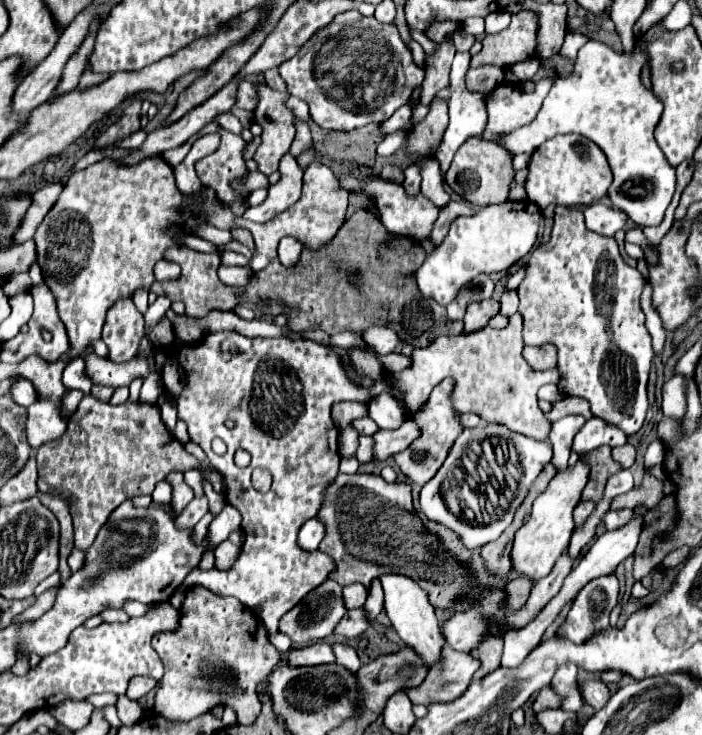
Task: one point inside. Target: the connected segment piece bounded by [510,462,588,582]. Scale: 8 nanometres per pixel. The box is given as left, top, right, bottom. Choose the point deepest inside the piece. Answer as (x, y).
(537, 546)

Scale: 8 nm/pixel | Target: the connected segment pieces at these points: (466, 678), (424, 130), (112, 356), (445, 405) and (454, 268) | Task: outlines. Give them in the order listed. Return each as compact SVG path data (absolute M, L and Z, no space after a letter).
M448 644L442 648L442 658L434 668L430 668L426 680L416 688L406 688L412 704L432 704L452 702L470 684L472 674L478 670L480 662L470 654L458 652Z
M434 98L430 104L428 116L412 130L408 140L408 152L428 154L434 152L442 140L442 134L448 126L448 106L444 98Z
M120 300L107 312L101 337L108 347L108 360L120 364L138 354L144 338L144 318L132 300Z
M442 380L430 394L428 402L424 404L422 410L414 412L414 416L410 416L410 420L414 420L420 428L420 436L402 452L398 452L394 456L398 468L416 484L424 486L430 478L434 478L434 474L438 472L438 468L442 466L442 462L448 456L448 450L452 448L454 440L458 438L458 434L462 432L462 422L460 422L460 412L454 410L452 406L452 392L454 392L454 380Z
M530 200L486 206L474 216L458 216L450 224L450 232L444 242L436 246L424 264L414 272L414 280L420 292L428 292L428 298L436 300L440 306L448 306L476 276L506 270L524 258L536 242L538 226L540 208Z

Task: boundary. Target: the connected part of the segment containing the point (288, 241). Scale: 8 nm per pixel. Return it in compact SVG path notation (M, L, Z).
M287 236L281 239L278 245L278 258L282 264L292 266L294 262L298 262L298 256L302 251L302 244L297 239Z

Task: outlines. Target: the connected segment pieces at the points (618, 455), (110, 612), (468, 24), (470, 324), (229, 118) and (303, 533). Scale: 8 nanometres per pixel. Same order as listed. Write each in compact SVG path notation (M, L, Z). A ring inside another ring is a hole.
M624 444L624 446L614 448L612 454L614 454L616 462L620 462L624 468L630 468L634 464L634 458L636 458L636 448L632 444Z
M106 609L99 615L104 622L127 622L130 617L123 611L119 609Z
M470 18L462 24L462 28L468 32L468 34L474 34L474 36L482 36L484 34L484 18Z
M480 300L476 304L470 304L464 316L464 330L466 332L476 332L478 328L484 328L488 320L498 314L500 304L494 300Z
M226 112L226 114L218 116L216 122L218 122L222 128L226 128L228 132L234 132L234 134L242 134L242 132L244 132L244 126L240 124L240 120L238 120L232 112Z
M310 518L298 534L298 546L302 550L318 550L318 544L324 538L324 526L320 524L318 518Z

